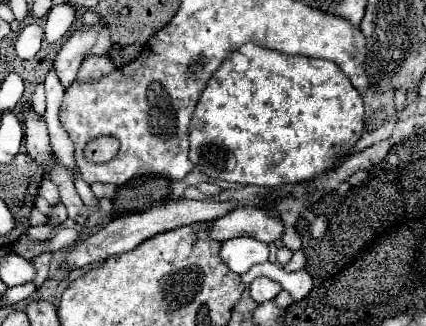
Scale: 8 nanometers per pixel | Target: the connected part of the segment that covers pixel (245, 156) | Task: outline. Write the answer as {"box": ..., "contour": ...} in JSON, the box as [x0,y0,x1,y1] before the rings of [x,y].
{"box":[189,43,365,187],"contour":[[[249,43],[233,51],[209,79],[191,117],[189,131],[189,159],[205,175],[243,185],[281,187],[323,173],[355,147],[365,131],[363,99],[349,77],[329,59],[283,55]]]}

